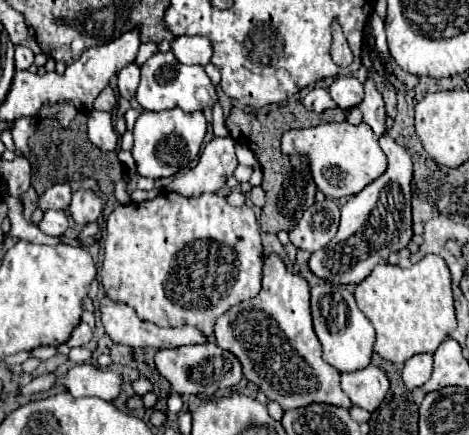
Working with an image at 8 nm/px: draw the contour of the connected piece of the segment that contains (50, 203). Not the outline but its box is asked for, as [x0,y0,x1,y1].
[38,184,72,212]

